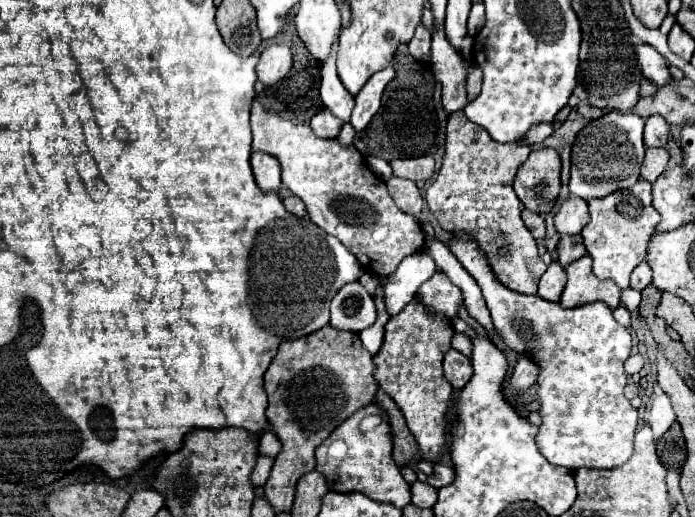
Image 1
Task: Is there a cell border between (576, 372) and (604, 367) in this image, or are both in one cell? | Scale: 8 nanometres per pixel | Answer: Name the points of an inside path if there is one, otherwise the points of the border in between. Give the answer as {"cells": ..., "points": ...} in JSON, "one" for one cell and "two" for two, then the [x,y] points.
{"cells":"one","points":[[588,374]]}

